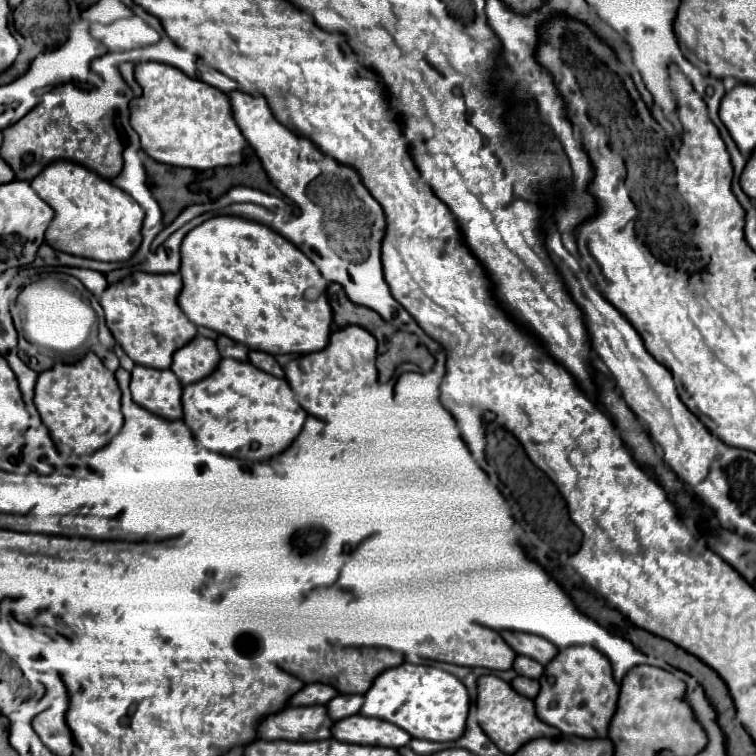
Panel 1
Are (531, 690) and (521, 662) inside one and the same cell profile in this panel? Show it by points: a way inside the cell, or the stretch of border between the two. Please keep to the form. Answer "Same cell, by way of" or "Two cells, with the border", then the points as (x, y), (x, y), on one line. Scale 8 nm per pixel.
Two cells, with the border (517, 676), (523, 676), (528, 677), (529, 679), (538, 680)

